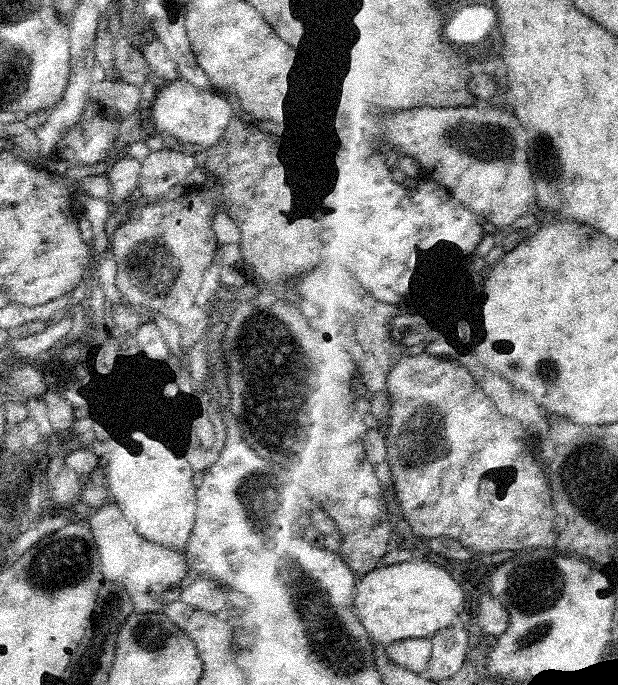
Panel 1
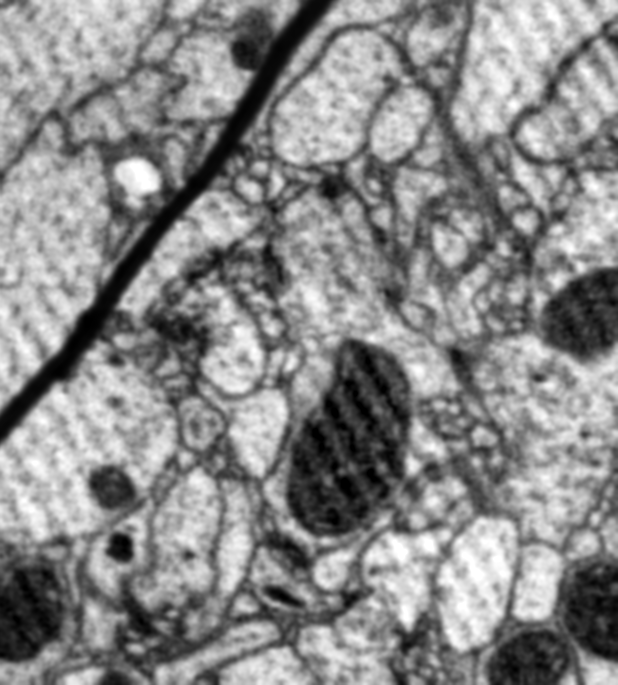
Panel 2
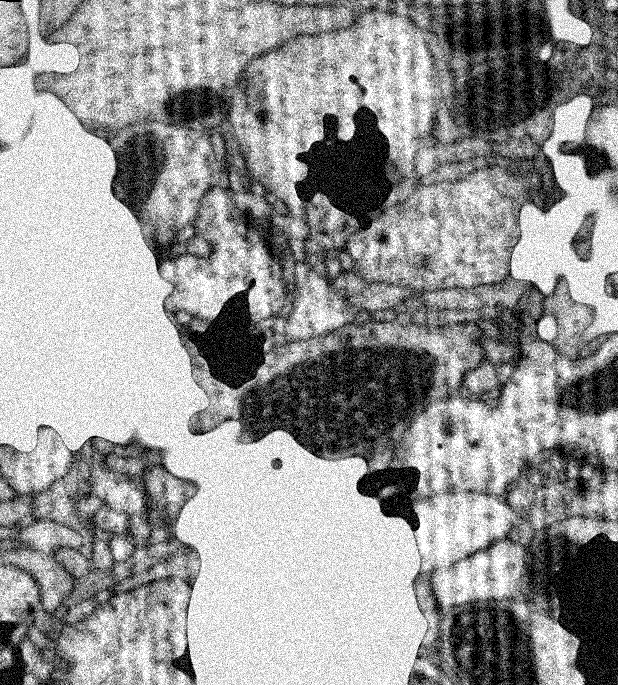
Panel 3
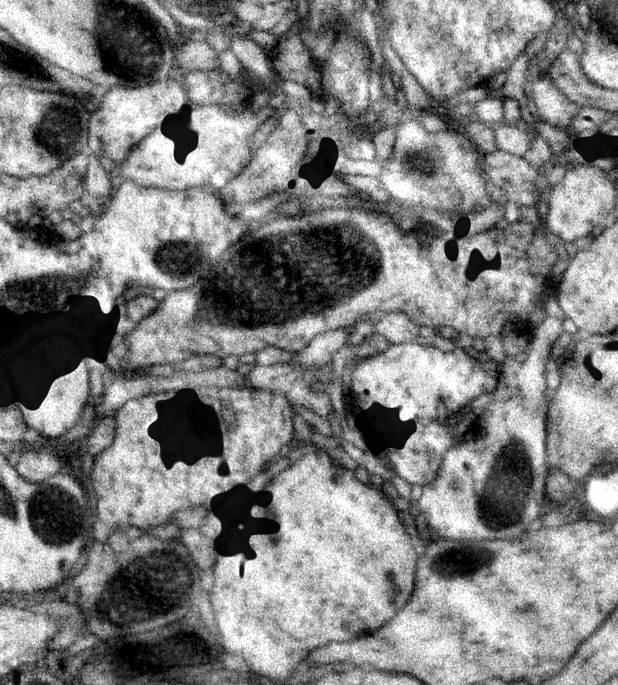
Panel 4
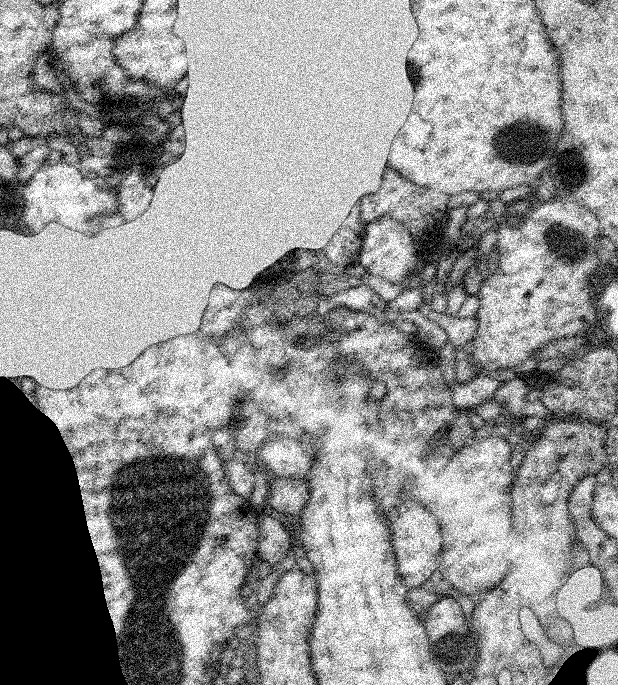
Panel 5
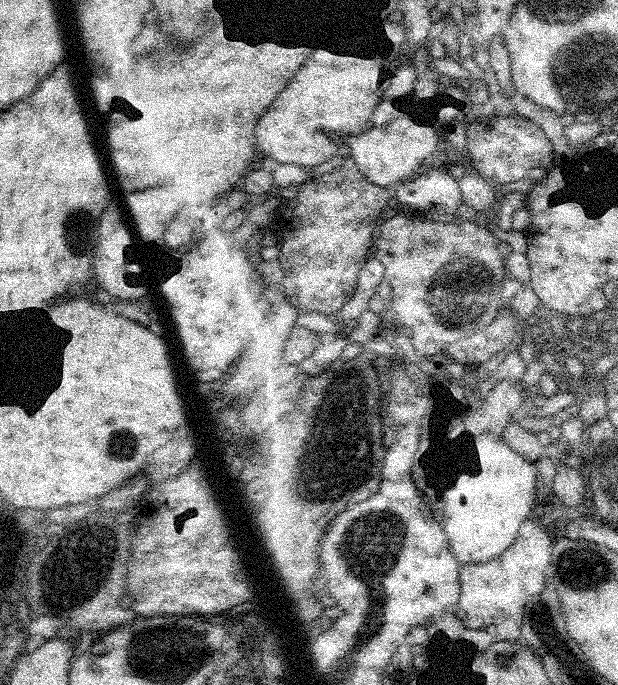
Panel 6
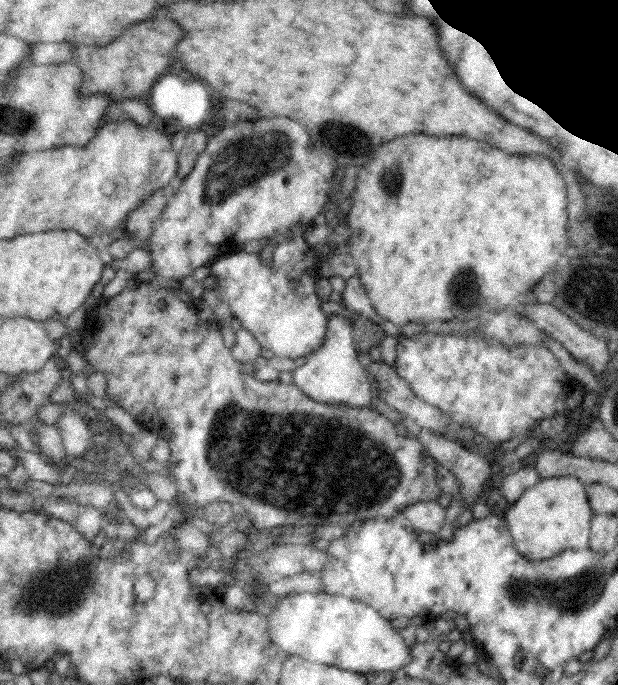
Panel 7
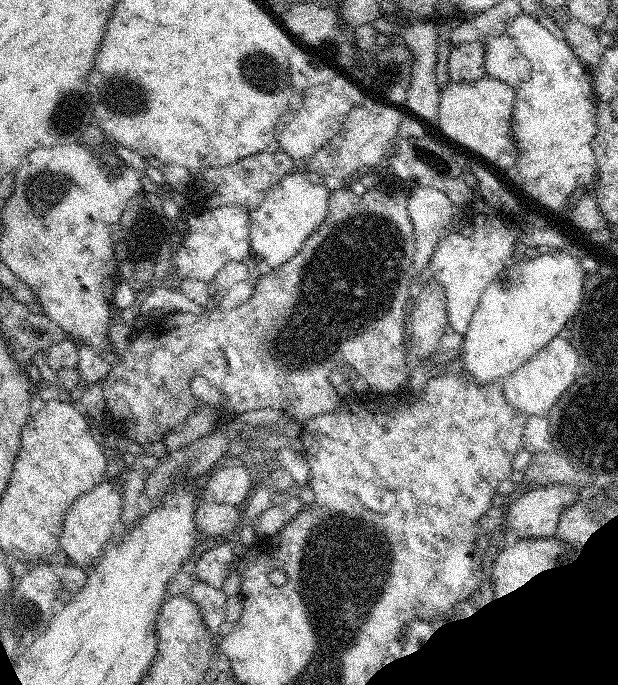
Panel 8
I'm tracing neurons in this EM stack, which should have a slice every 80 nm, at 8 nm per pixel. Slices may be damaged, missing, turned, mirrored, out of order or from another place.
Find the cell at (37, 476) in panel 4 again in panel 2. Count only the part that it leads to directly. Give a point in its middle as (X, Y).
(172, 678)

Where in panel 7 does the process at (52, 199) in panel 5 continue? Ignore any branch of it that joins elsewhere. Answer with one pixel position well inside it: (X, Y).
(340, 630)

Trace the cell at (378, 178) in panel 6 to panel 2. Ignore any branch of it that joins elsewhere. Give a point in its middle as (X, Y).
(398, 128)

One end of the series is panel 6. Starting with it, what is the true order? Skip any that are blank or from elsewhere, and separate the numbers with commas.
6, 1, 4, 3, 7, 2, 8, 5

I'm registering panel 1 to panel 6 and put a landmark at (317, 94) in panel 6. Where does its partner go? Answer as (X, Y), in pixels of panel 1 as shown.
(256, 47)

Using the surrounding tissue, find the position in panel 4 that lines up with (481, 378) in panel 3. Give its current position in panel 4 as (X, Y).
(146, 307)

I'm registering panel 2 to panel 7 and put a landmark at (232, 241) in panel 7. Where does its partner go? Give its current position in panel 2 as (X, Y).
(194, 259)

